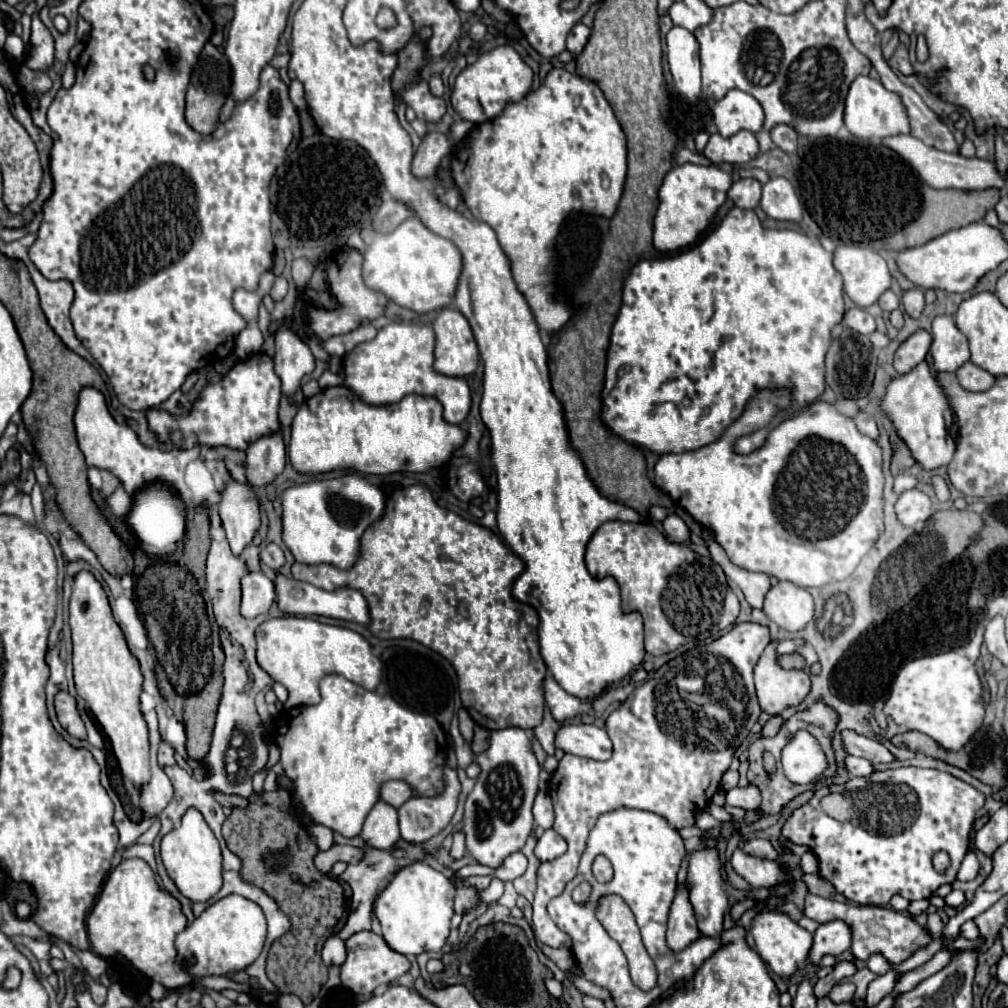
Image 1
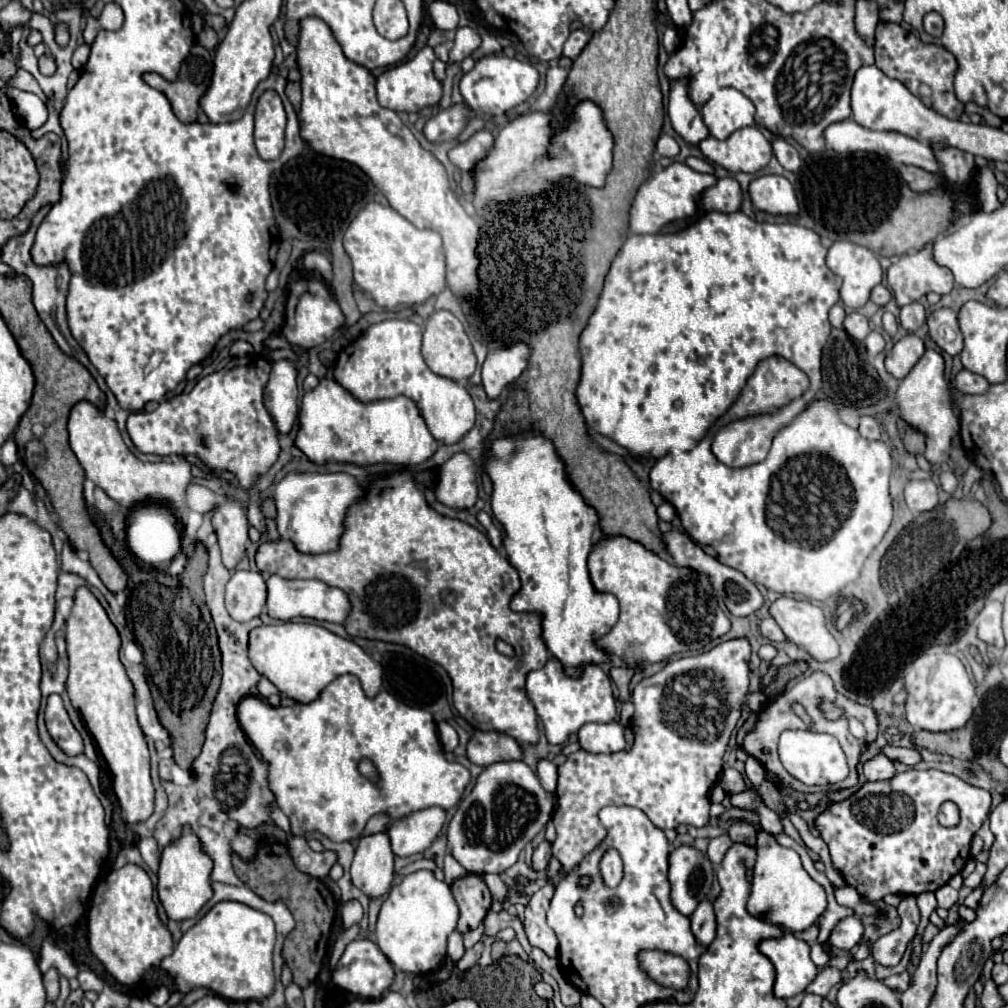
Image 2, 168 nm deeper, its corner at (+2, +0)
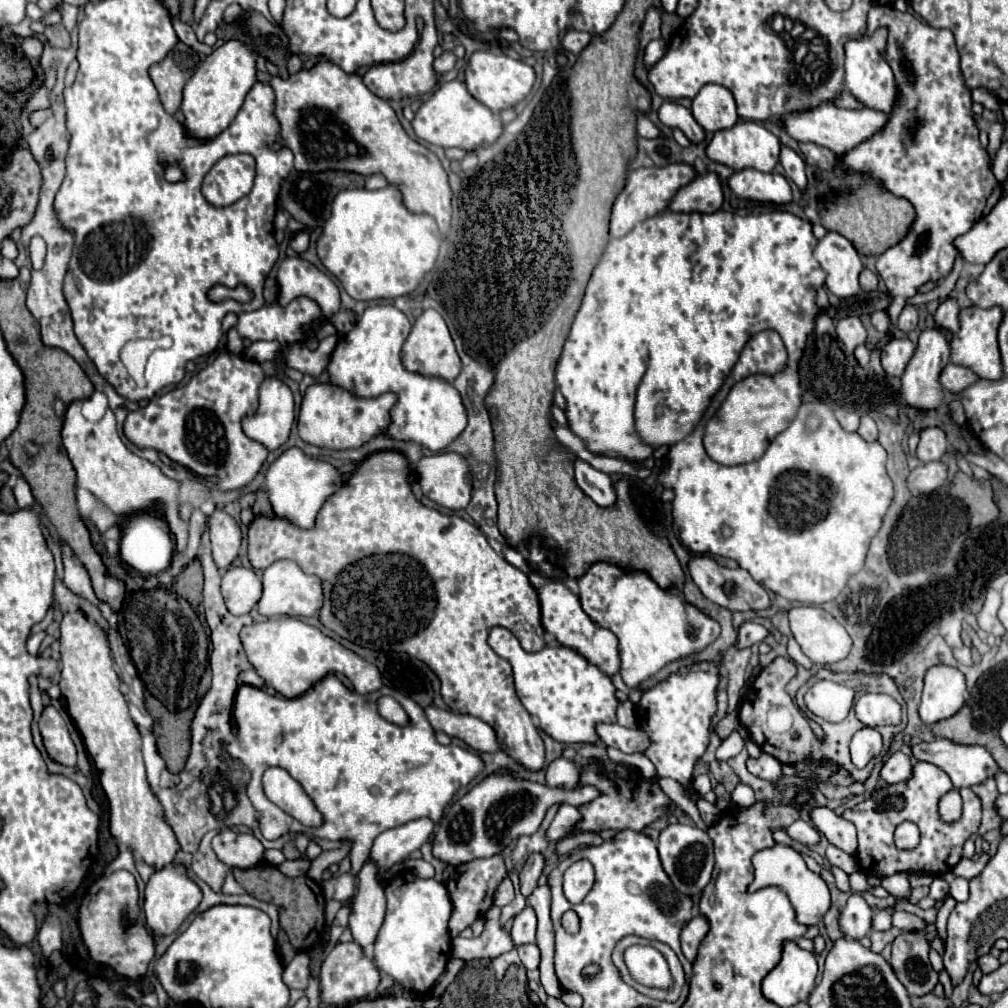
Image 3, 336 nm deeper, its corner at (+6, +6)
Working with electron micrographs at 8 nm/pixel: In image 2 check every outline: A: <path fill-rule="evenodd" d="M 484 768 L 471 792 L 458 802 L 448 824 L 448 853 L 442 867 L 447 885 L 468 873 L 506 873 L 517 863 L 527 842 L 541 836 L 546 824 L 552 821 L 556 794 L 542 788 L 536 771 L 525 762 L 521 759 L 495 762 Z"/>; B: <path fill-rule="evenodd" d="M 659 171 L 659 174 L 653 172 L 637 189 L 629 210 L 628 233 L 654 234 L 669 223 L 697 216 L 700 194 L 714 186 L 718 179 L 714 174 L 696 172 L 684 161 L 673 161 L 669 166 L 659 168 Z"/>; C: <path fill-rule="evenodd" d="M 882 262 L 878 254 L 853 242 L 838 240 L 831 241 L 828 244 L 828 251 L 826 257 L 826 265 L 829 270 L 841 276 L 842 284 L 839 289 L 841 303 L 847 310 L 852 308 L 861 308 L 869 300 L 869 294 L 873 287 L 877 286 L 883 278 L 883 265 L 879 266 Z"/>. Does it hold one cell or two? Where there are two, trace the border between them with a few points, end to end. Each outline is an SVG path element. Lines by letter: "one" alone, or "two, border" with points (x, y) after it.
A: two, border (448, 853), (458, 862), (468, 872)
B: one
C: one

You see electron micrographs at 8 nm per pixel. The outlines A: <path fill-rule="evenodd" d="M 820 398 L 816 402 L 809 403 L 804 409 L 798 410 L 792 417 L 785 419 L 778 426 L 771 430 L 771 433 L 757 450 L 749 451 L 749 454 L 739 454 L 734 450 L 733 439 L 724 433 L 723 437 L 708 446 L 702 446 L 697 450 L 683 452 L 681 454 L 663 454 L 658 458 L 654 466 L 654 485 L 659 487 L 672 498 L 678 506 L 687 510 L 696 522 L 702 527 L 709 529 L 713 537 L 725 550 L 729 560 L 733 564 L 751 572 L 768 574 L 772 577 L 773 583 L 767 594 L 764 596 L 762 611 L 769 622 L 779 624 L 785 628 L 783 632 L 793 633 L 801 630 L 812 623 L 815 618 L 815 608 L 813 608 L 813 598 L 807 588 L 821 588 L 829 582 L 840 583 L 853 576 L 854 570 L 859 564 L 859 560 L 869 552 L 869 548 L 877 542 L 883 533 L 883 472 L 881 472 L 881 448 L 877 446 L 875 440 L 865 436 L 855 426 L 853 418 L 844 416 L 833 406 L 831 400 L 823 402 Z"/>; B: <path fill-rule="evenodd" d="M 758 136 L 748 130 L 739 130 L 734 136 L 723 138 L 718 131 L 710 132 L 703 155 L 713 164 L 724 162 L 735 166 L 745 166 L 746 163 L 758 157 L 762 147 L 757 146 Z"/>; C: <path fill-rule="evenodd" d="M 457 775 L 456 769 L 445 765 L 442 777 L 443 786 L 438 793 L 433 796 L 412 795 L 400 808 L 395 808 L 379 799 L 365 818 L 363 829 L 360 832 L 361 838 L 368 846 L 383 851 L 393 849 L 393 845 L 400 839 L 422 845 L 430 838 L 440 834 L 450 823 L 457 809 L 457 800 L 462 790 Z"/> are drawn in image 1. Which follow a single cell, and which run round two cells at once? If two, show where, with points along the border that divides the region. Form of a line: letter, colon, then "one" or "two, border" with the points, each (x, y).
A: two, border (773, 580), (776, 578), (788, 579), (806, 588)
B: one
C: two, border (398, 808), (398, 828), (401, 838)

